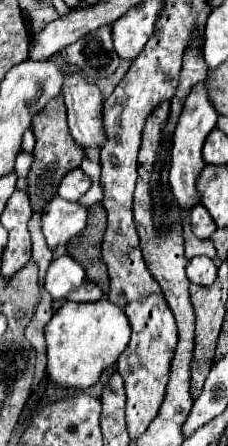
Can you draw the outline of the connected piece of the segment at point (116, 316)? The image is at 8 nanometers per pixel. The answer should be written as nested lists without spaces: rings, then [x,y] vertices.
[[[107,299],[93,303],[69,303],[65,301],[45,327],[47,339],[47,375],[61,387],[87,389],[91,387],[103,369],[117,363],[131,337],[131,327],[123,309]]]

